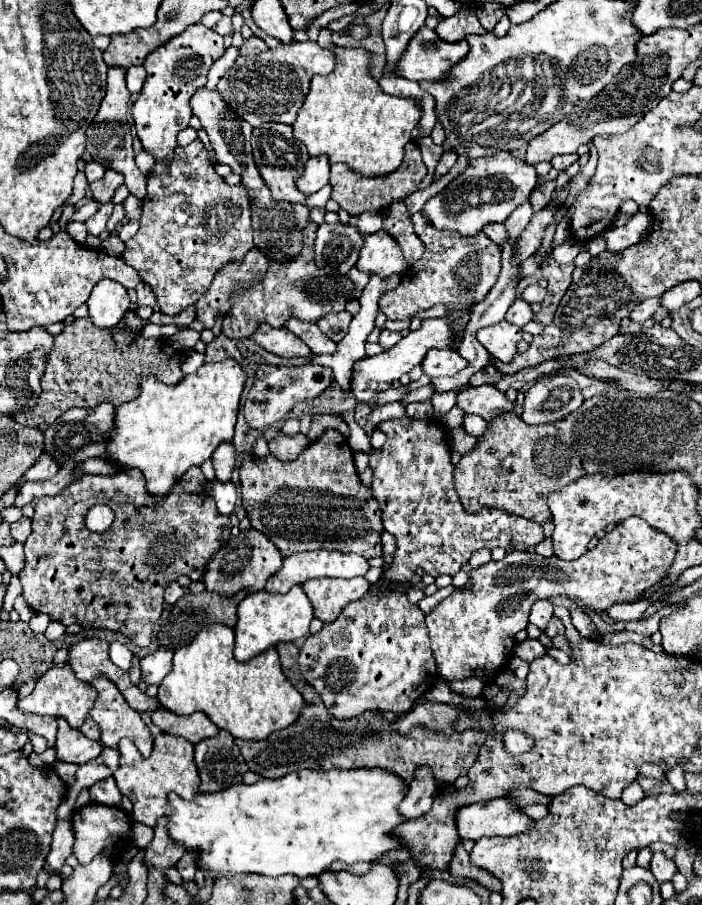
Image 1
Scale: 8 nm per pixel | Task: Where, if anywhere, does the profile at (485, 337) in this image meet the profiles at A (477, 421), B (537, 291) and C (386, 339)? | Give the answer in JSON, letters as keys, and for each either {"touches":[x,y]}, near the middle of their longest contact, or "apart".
{"A":"apart","B":"apart","C":"apart"}

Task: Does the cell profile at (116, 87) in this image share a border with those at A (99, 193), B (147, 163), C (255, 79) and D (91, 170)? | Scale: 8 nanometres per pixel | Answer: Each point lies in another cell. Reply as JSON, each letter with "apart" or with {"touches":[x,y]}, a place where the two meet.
{"A":{"touches":[118,171]},"B":{"touches":[138,167]},"C":"apart","D":{"touches":[99,163]}}

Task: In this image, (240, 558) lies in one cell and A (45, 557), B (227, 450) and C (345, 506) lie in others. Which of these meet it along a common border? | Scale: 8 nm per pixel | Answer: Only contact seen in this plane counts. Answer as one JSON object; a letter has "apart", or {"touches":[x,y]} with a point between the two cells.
{"A":{"touches":[213,556]},"B":"apart","C":{"touches":[269,539]}}

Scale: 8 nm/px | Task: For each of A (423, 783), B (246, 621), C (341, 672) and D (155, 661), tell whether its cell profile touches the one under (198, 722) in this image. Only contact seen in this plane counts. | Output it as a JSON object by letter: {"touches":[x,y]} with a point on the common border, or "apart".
{"A":"apart","B":"apart","C":"apart","D":"apart"}

